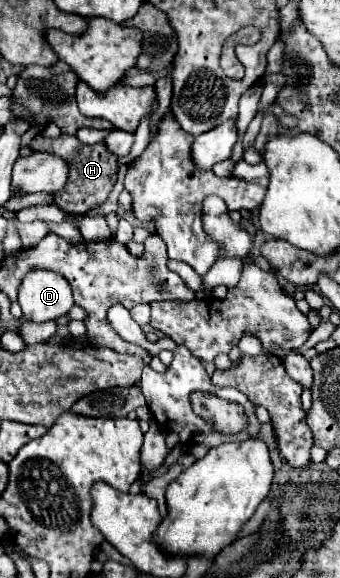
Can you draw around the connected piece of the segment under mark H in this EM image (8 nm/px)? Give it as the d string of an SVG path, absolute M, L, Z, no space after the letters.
M36 135L34 141L30 143L30 147L34 151L52 151L52 153L60 155L62 159L66 159L70 163L70 179L68 179L66 187L56 193L56 201L54 201L60 209L64 209L68 213L88 213L88 211L92 211L94 207L98 207L102 203L102 199L108 197L108 193L112 191L112 187L116 183L118 157L110 155L104 141L94 143L94 145L84 145L74 135L60 135L56 139Z

